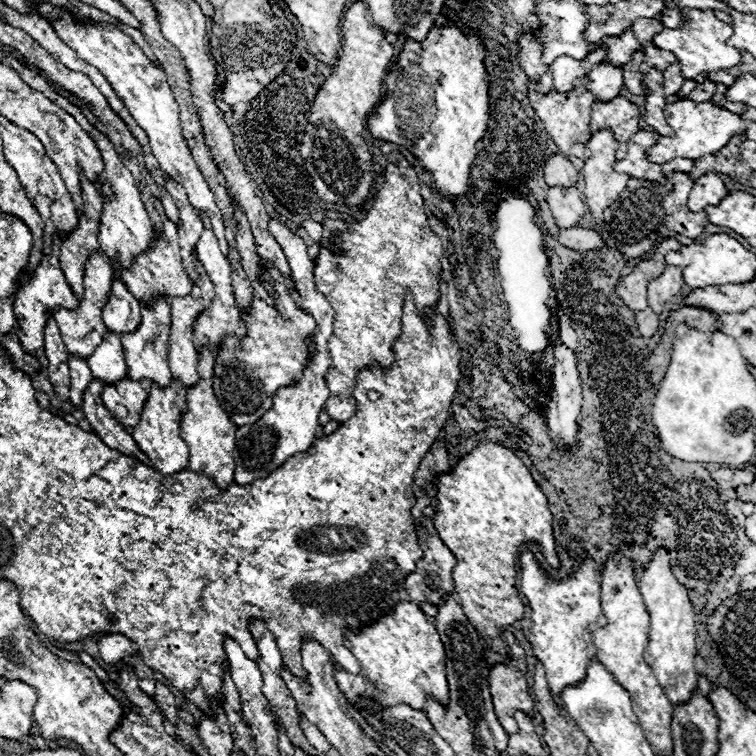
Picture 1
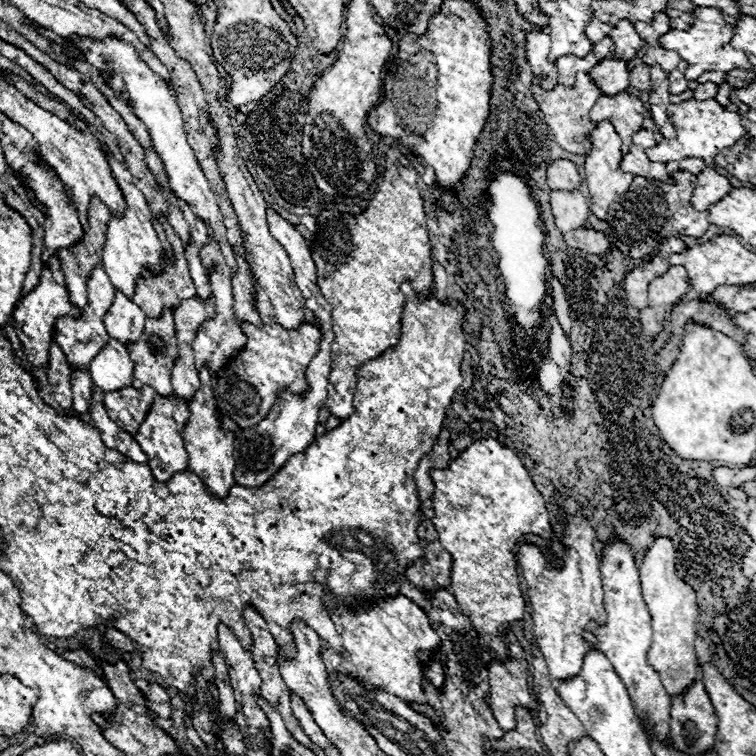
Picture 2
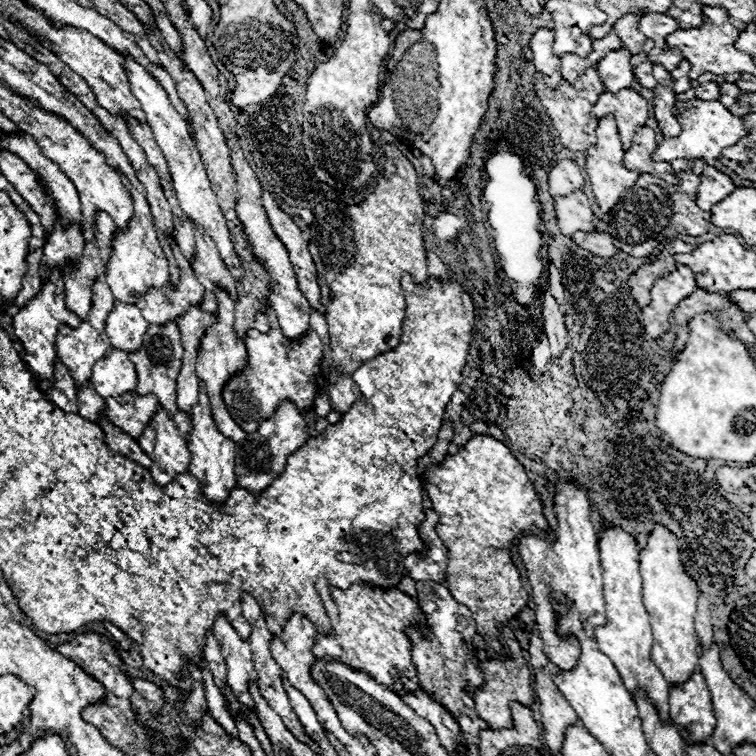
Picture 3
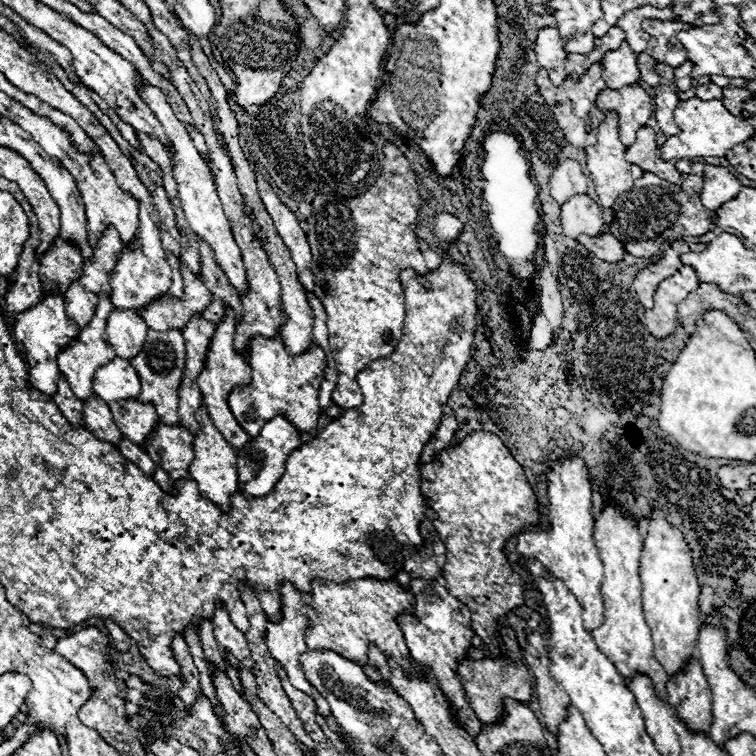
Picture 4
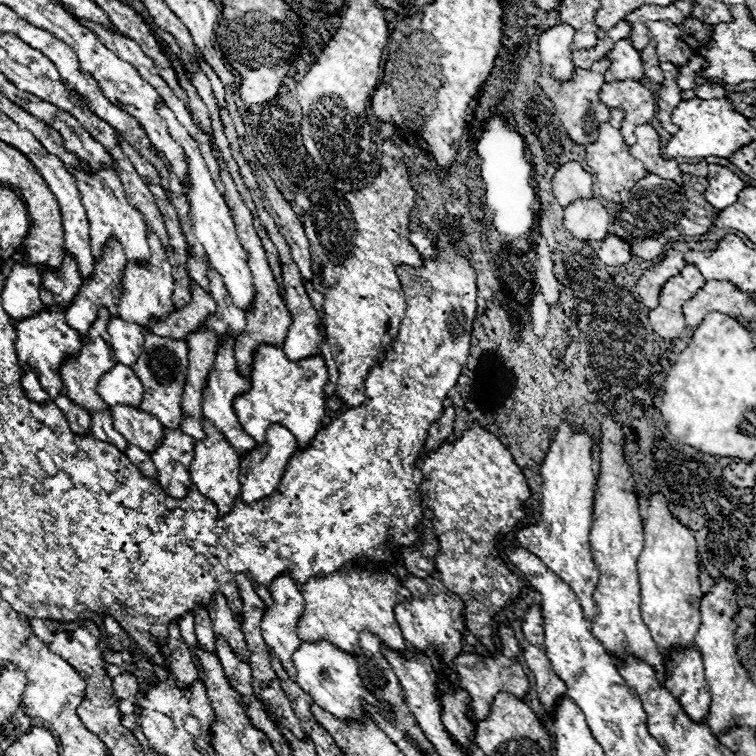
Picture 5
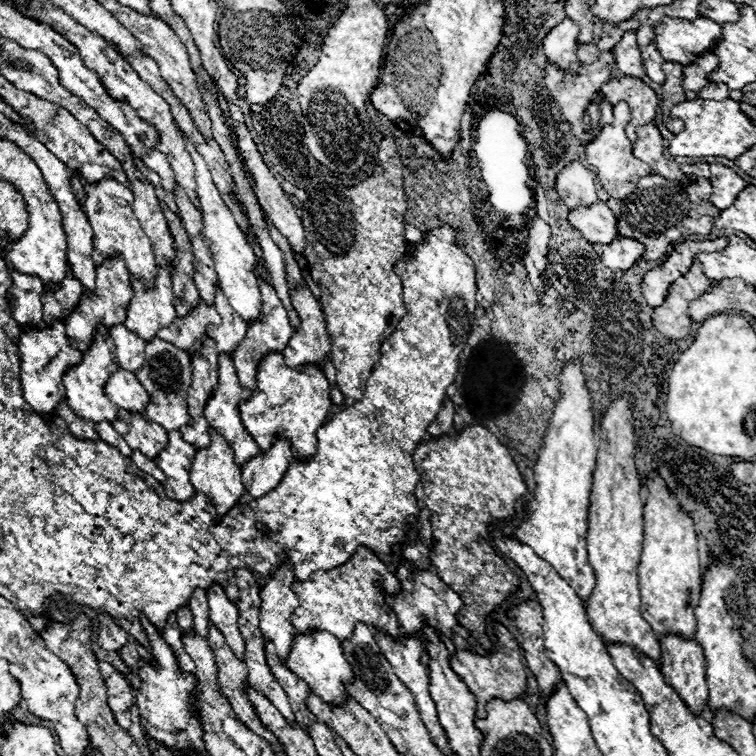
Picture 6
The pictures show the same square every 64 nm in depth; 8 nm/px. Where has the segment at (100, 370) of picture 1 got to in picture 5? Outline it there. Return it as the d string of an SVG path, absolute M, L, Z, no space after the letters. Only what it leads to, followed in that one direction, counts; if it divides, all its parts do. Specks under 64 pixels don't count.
M116 362L116 366L108 372L104 372L104 376L100 378L98 394L108 406L128 404L128 406L138 408L144 388L142 388L142 382L138 380L136 372L130 366Z

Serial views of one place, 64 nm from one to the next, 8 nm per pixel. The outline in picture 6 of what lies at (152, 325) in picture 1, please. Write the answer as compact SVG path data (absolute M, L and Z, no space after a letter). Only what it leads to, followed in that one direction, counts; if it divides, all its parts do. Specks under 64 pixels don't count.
M154 336L150 342L146 342L144 366L140 370L136 370L136 378L140 378L140 384L144 386L144 390L148 392L148 398L150 398L148 406L144 410L144 416L148 420L158 422L160 426L164 426L166 432L180 430L182 426L192 422L192 418L186 410L186 392L190 388L192 372L190 372L190 358L184 350Z

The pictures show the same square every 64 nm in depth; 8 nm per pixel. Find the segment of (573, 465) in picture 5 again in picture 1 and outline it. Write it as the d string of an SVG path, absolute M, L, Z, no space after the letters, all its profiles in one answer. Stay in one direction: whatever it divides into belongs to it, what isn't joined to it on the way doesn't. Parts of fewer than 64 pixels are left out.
M522 552L520 592L530 608L532 634L528 636L528 642L532 644L534 658L544 664L552 700L558 708L564 708L560 700L562 690L566 686L580 684L586 678L590 660L596 658L596 648L592 646L592 640L584 640L584 636L606 626L606 616L602 614L600 606L600 580L594 570L594 562L582 560L580 568L572 576L554 582L544 574L544 570L540 570L532 552Z

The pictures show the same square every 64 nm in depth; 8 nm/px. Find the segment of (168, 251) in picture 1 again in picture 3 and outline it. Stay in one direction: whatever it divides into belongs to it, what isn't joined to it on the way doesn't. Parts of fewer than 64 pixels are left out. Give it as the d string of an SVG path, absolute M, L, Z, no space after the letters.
M174 242L174 252L180 266L178 286L172 286L172 282L168 282L162 288L148 288L136 302L136 306L140 306L140 312L150 324L164 324L168 320L176 320L180 314L186 312L190 304L202 302L204 288L196 282L190 262L184 258L176 242Z

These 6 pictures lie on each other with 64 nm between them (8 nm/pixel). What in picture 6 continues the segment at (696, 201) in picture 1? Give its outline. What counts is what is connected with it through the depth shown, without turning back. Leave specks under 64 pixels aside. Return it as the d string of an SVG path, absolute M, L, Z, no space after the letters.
M710 164L710 184L712 184L712 196L710 202L720 208L726 210L728 206L734 204L736 196L746 188L746 182L728 166L722 164Z

